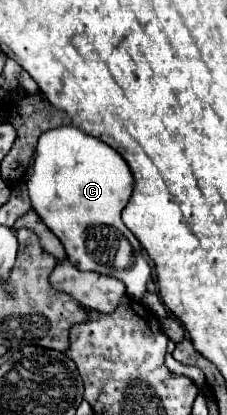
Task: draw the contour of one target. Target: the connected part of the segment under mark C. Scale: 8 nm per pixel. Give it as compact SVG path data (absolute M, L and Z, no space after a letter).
M76 126L54 128L40 136L36 152L34 152L32 174L28 178L28 192L30 192L32 208L36 210L40 220L64 244L68 260L78 270L90 270L90 272L114 276L126 284L130 298L140 300L146 292L146 282L150 278L150 266L148 266L148 260L144 256L140 242L120 220L120 214L130 200L132 188L134 188L134 176L126 160L114 148L106 146L102 140L84 134Z

